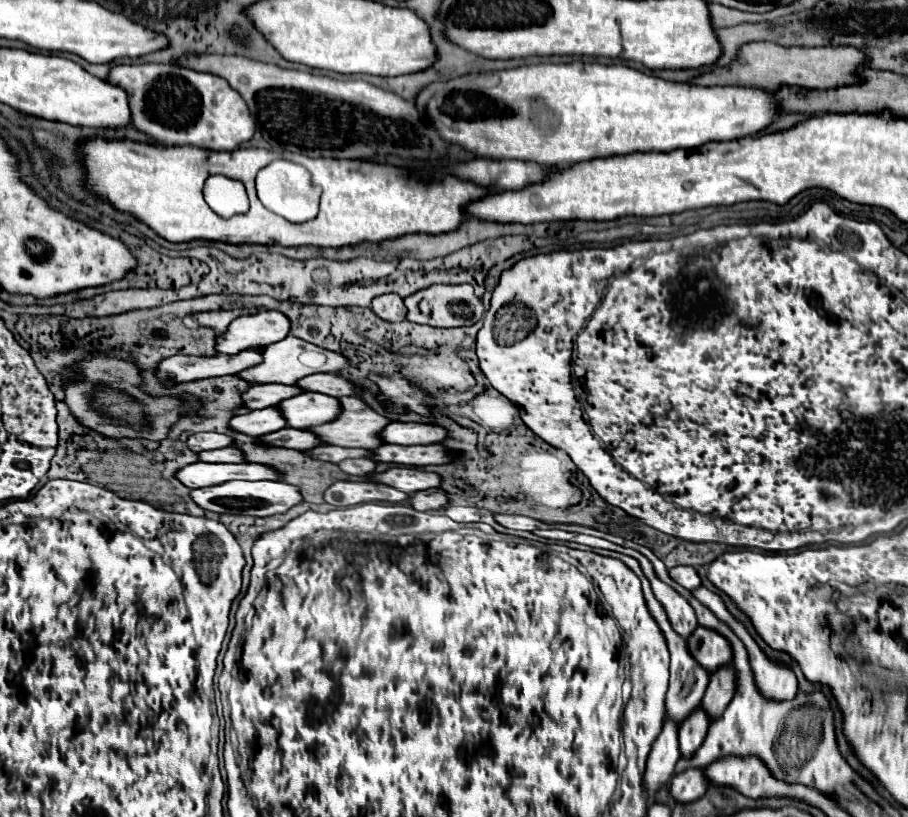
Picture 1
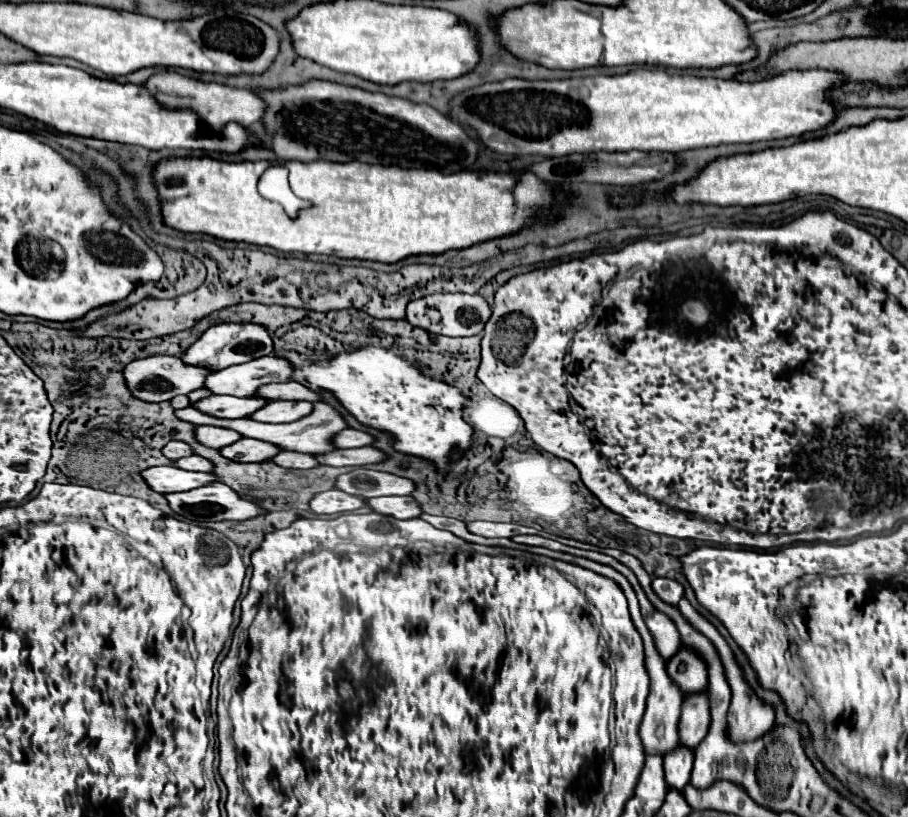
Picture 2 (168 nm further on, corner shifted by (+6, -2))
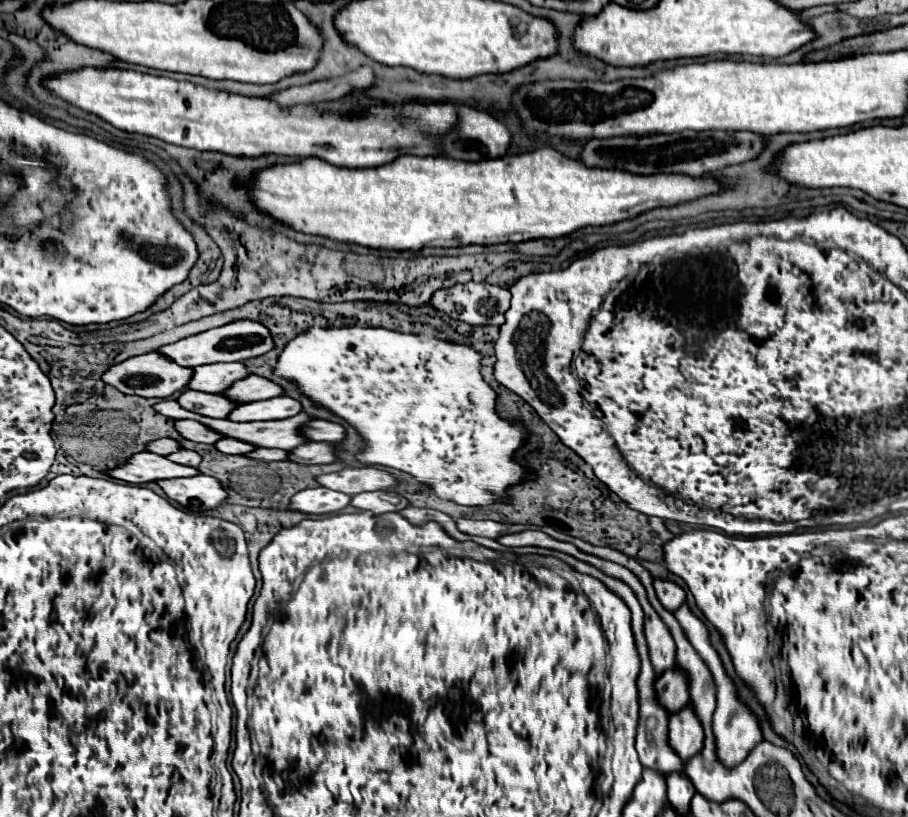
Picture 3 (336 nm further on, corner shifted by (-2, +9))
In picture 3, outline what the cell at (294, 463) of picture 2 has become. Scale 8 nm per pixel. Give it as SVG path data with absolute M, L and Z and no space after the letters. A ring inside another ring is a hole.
M253 449L251 453L247 453L249 459L255 461L283 461L287 459L287 451L277 451L277 449Z

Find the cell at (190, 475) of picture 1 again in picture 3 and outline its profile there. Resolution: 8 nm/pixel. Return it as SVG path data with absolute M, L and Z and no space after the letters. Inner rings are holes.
M141 451L141 453L131 455L125 465L107 469L105 475L111 479L139 485L139 483L149 483L149 481L159 481L159 479L193 477L193 475L199 475L199 471L193 467L181 467L177 463L171 463L167 457Z

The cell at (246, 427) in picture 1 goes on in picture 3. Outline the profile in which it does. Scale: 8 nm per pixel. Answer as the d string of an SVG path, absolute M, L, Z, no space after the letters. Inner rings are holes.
M175 421L175 431L183 439L189 439L195 443L213 445L213 443L217 443L217 439L221 439L221 435L217 435L215 431L209 431L209 427L203 427L197 421Z

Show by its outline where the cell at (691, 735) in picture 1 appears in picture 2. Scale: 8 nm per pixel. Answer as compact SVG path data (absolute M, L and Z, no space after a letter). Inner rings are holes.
M681 744L673 748L665 756L665 764L663 764L667 786L677 786L677 790L683 790L685 784L689 782L691 766L693 766L693 750Z

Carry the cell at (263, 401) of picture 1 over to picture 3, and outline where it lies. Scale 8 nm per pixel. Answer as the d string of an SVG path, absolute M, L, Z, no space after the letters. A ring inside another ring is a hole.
M185 389L177 403L187 409L187 411L193 411L193 413L199 413L199 415L205 415L205 417L227 417L229 411L235 407L229 399L223 399L221 393L213 395L213 393L197 393L197 391L189 391Z

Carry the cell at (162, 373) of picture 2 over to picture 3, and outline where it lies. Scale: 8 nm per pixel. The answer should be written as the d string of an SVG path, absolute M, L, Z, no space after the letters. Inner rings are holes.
M145 353L145 355L137 355L137 357L131 357L119 365L113 365L109 367L105 373L103 373L103 383L115 387L117 391L125 393L125 395L139 395L139 397L159 397L159 399L165 399L169 395L173 395L175 391L181 391L185 389L185 383L189 383L189 375L191 375L191 369L185 369L185 367L179 367L177 363L173 363L171 359L163 357L161 353Z

